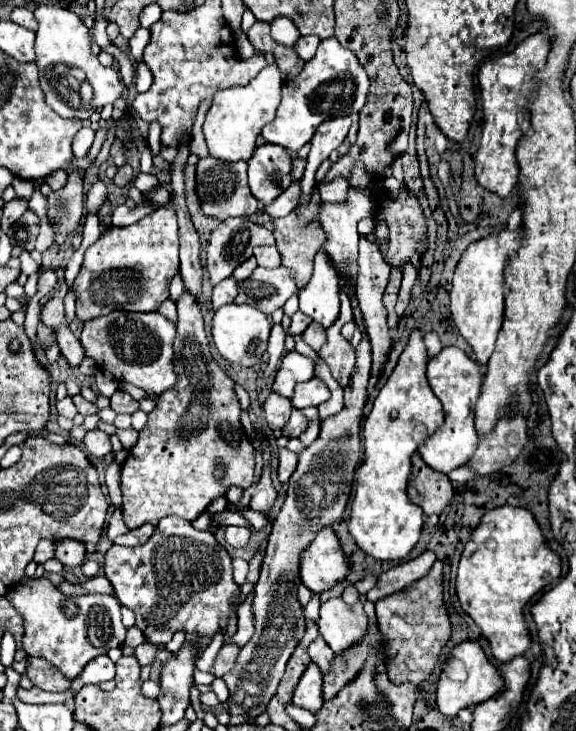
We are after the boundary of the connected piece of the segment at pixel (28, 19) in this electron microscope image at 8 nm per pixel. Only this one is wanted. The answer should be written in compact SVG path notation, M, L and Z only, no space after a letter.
M16 7L16 9L12 9L10 21L36 31L36 21L34 21L34 15L32 15L32 11L28 7Z

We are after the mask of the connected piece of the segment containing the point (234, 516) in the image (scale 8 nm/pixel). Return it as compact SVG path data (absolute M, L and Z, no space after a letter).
M220 511L220 513L214 513L214 517L218 517L216 521L220 525L244 525L244 527L250 527L248 521L240 515L240 513L230 513L230 511Z

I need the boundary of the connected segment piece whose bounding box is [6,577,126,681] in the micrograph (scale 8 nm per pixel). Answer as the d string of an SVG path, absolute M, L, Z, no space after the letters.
M40 577L12 585L6 599L24 619L24 651L32 657L48 659L70 681L76 679L92 659L124 643L126 627L122 625L120 601L112 595L68 597L54 587L50 579Z

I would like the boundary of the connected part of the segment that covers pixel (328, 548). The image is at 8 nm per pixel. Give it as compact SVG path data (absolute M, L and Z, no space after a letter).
M326 527L306 547L300 561L302 583L312 593L334 589L350 573L350 563L342 551L340 539L332 527Z

